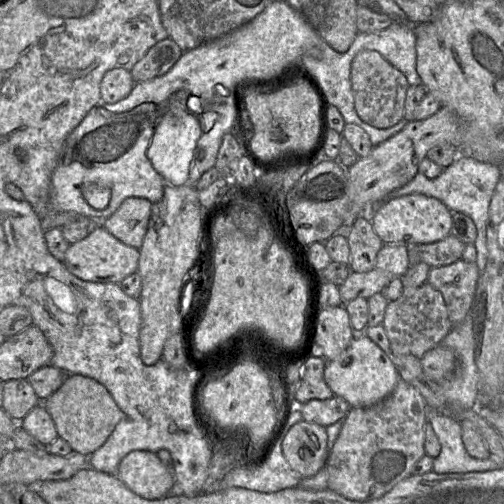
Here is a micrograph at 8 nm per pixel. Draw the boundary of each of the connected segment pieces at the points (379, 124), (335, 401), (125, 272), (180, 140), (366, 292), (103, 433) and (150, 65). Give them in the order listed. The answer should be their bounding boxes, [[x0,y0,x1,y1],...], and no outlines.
[[351,50,410,129],[298,395,351,427],[64,225,140,283],[147,100,201,186],[339,268,393,304],[42,374,122,456],[131,38,184,83]]

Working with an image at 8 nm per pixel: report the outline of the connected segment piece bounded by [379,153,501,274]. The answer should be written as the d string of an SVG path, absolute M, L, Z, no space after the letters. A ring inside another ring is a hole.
M460 153L454 162L444 168L442 173L436 178L429 179L424 174L418 172L411 181L391 191L379 203L385 203L404 195L423 194L440 200L452 212L462 212L468 215L477 229L477 237L473 245L477 251L476 264L482 274L488 259L487 221L489 205L500 177L501 168L499 165L480 162L466 154Z

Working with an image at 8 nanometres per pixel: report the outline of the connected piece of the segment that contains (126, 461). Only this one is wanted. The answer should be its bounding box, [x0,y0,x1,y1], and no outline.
[117,450,175,499]

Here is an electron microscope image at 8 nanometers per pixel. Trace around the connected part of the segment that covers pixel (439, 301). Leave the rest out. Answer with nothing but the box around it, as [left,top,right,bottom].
[382,282,452,359]

